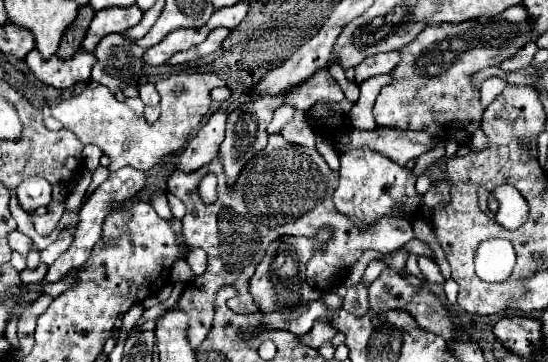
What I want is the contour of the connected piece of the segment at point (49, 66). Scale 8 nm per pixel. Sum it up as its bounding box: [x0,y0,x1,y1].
[25,51,95,89]

